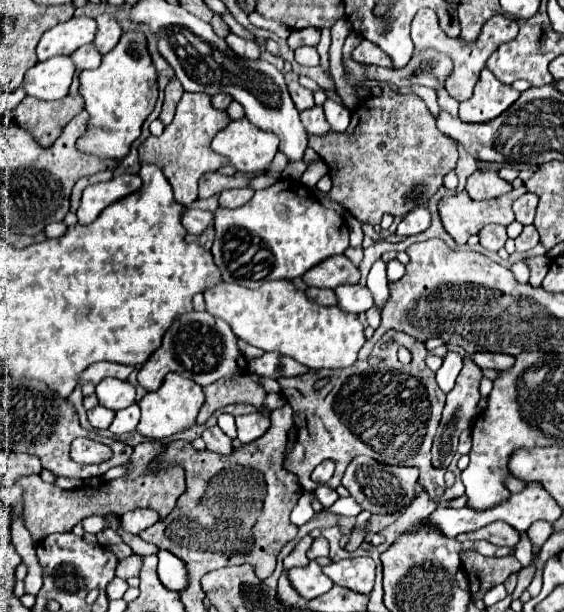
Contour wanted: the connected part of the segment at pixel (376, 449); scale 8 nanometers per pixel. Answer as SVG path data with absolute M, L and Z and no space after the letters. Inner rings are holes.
M386 332L384 336L386 340L386 348L380 348L382 340L376 344L374 350L378 350L378 354L372 354L372 356L378 356L382 362L378 366L370 366L368 360L358 360L354 362L354 366L348 366L348 368L338 368L338 370L308 370L306 374L302 376L296 376L296 378L284 378L284 380L278 380L280 386L282 386L282 394L286 398L286 402L292 406L294 410L294 422L296 422L296 430L298 430L298 436L296 436L296 442L290 450L290 454L284 458L283 467L296 474L298 478L298 484L303 490L315 490L321 483L310 480L310 474L312 470L316 468L320 462L324 460L334 460L336 462L336 468L334 475L328 482L324 483L326 486L336 489L341 485L341 480L344 472L350 464L350 460L358 454L366 454L382 464L392 464L392 466L416 466L420 470L420 480L422 480L422 486L428 490L430 498L436 500L436 502L448 502L460 494L464 494L464 484L460 480L460 470L454 468L452 472L456 474L456 484L452 488L446 486L444 482L444 474L446 470L444 468L434 468L432 462L430 462L430 448L432 448L432 438L436 434L436 428L440 424L440 416L442 416L442 408L444 408L444 400L446 400L446 394L438 388L436 384L436 376L434 372L426 366L426 352L422 350L410 350L412 352L412 362L410 364L400 364L398 362L398 346L404 346L404 342L416 342L414 338L410 338L408 334L404 332ZM316 378L328 378L328 384L322 386L322 388L316 388ZM404 400L412 406L424 406L424 408L404 408Z

